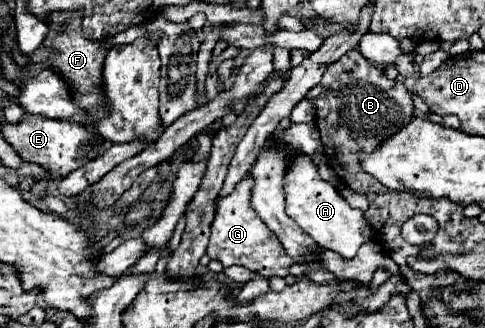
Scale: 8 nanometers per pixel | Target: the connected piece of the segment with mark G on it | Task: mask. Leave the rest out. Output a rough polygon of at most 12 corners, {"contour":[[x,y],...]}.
{"contour":[[251,173],[219,197],[207,255],[267,279],[293,259],[251,209]]}

